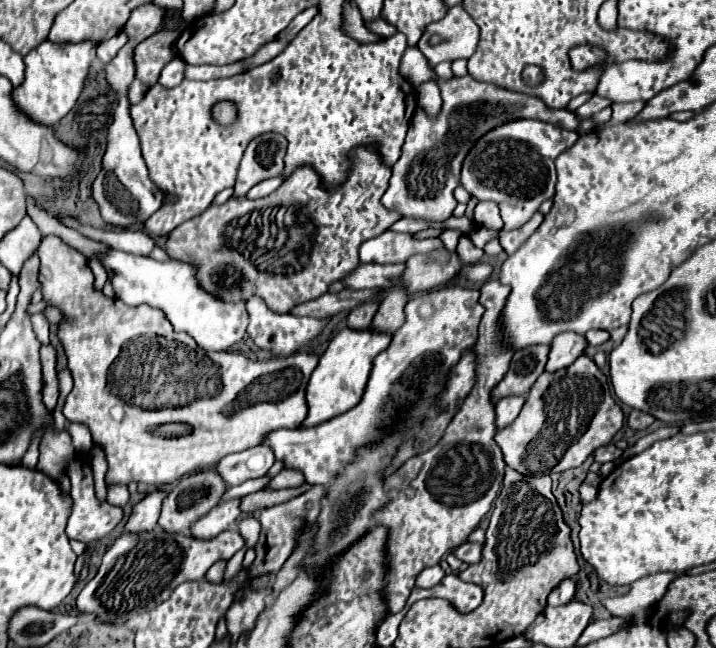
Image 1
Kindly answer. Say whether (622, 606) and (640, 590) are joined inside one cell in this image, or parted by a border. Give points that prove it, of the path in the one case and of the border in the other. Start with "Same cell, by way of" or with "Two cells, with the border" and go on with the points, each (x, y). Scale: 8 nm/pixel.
Same cell, by way of (633, 601)

